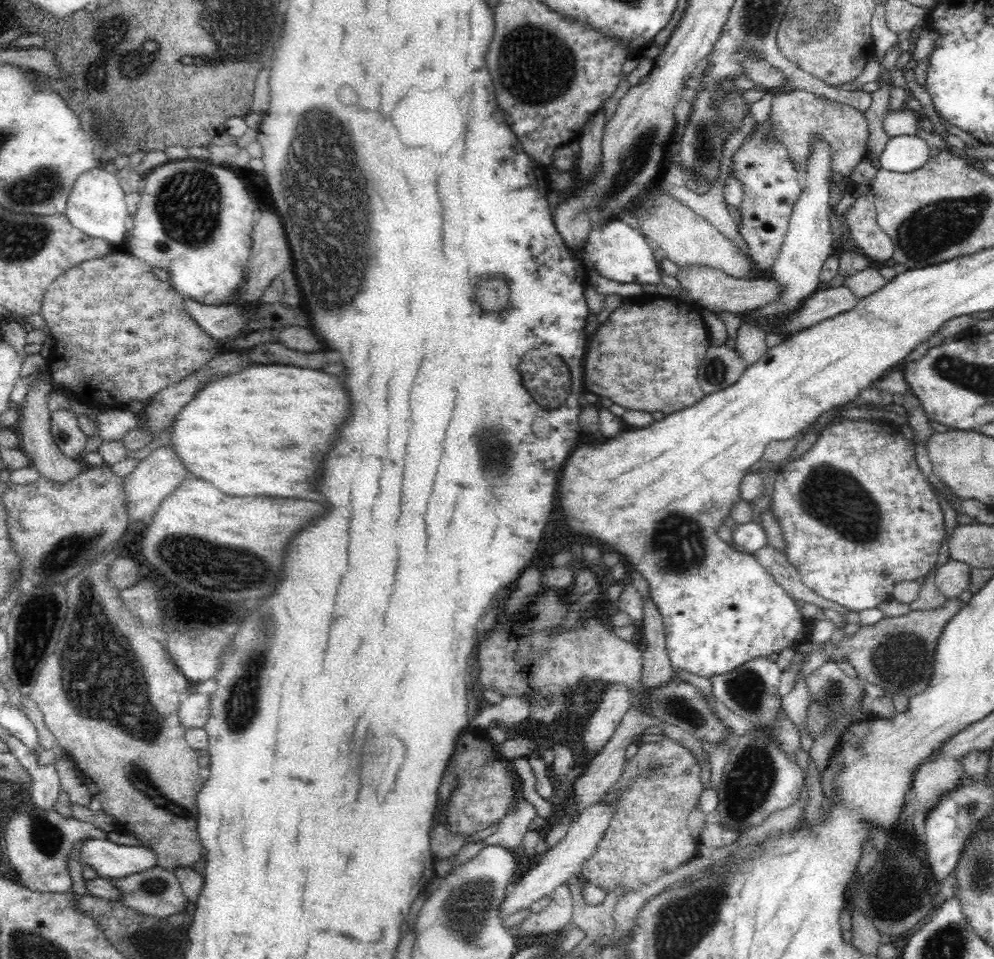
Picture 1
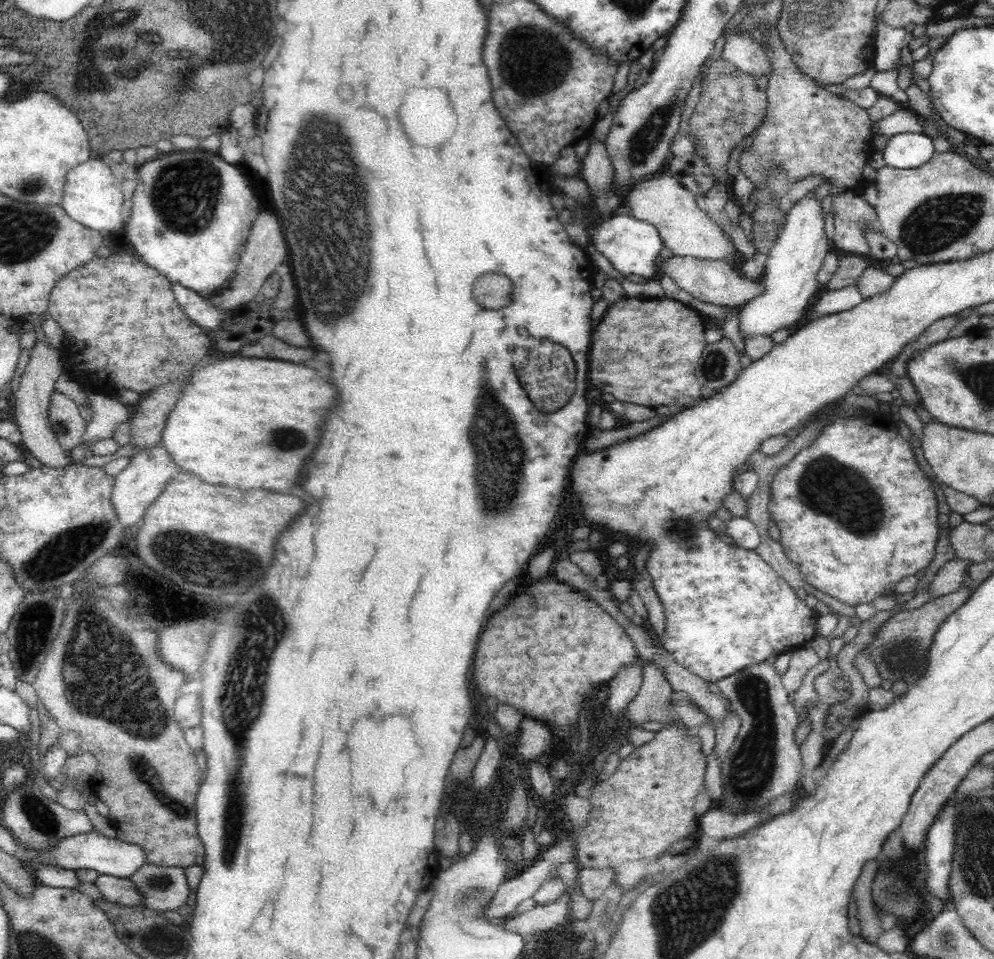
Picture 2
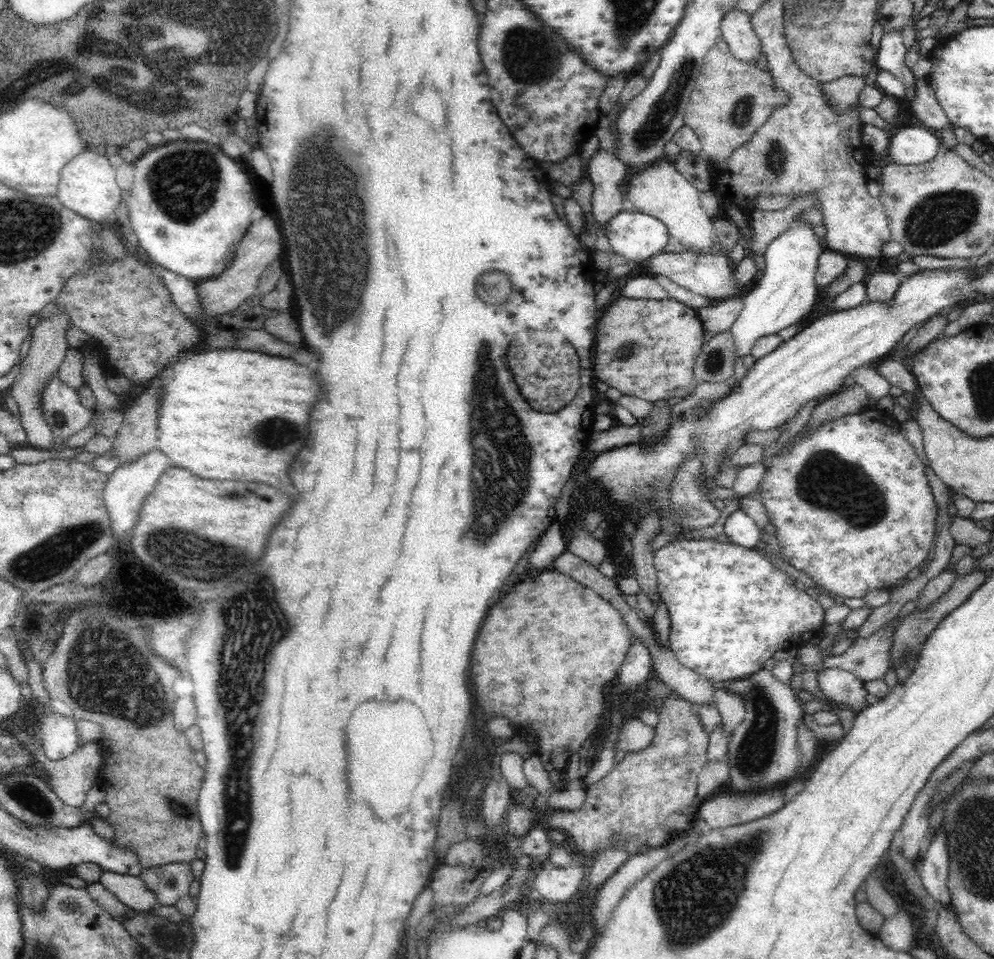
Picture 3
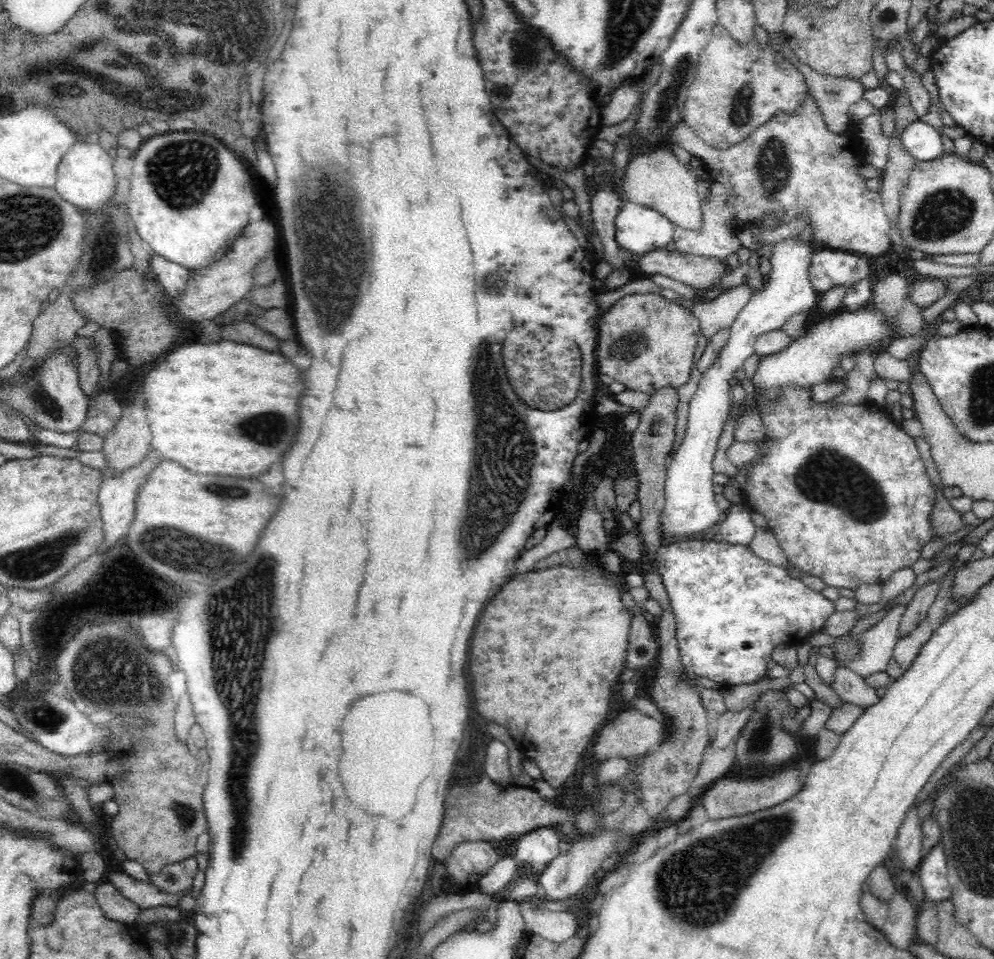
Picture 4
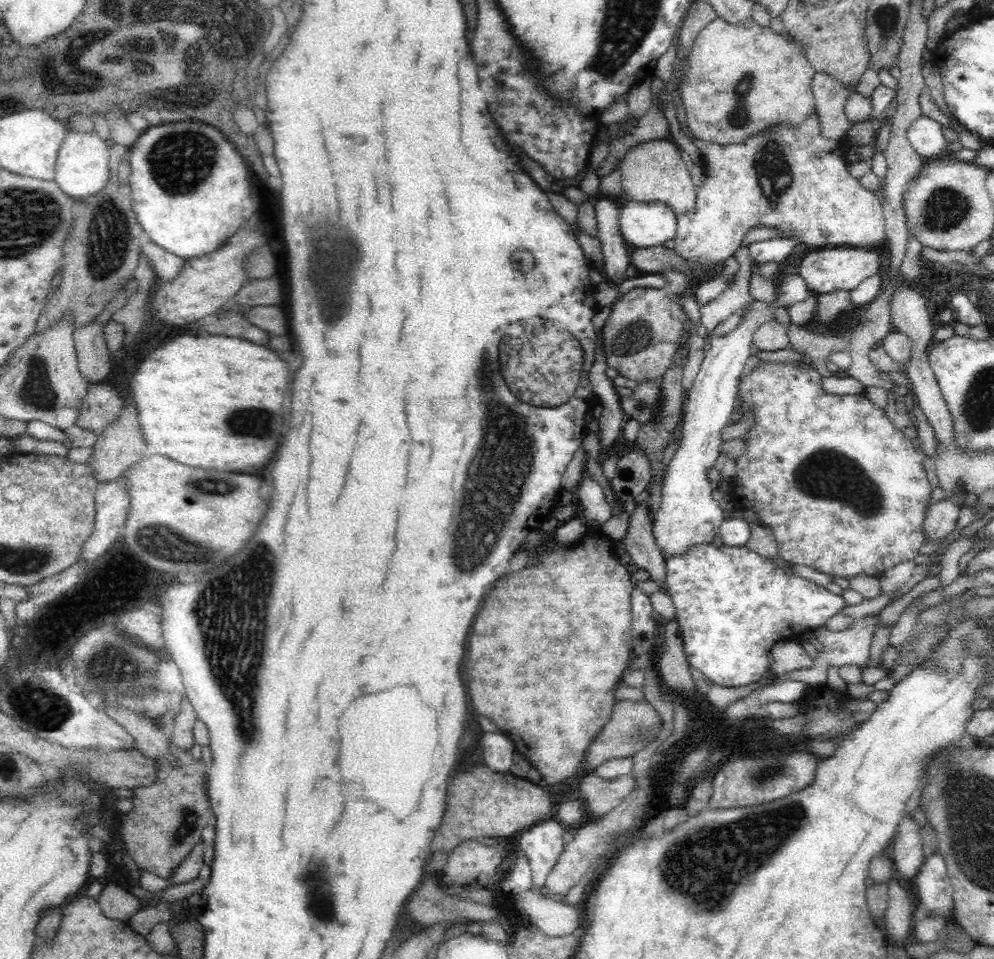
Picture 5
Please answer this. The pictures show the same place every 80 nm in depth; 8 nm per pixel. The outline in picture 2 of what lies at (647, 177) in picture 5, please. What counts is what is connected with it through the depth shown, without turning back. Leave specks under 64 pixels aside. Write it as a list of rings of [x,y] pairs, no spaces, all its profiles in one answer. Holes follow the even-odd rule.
[[[668,172],[644,178],[638,186],[627,194],[624,209],[630,209],[634,218],[656,227],[663,247],[670,249],[674,258],[696,258],[726,262],[733,270],[740,266],[740,257],[728,236],[706,214],[694,204],[694,196],[682,188],[678,178]]]

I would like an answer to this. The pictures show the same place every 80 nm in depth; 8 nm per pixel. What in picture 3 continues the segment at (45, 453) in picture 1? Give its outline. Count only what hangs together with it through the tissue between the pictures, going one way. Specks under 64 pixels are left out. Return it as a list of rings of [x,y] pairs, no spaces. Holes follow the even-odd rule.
[[[58,312],[52,318],[48,318],[46,322],[38,324],[36,328],[31,328],[31,347],[27,352],[27,357],[21,362],[20,374],[10,389],[18,404],[20,427],[26,433],[24,445],[48,453],[51,453],[57,444],[52,429],[47,420],[43,418],[43,413],[40,410],[40,393],[49,383],[50,376],[58,374],[60,365],[64,362],[66,351],[70,348],[66,337],[68,333],[66,328],[70,328],[70,322],[66,316],[60,316]]]

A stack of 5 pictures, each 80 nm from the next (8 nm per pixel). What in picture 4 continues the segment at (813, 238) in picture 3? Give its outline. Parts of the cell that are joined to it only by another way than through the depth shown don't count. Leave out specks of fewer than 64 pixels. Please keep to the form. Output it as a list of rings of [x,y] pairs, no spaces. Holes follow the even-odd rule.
[[[800,233],[771,246],[772,255],[768,258],[771,270],[764,279],[764,286],[750,294],[749,302],[730,326],[730,338],[720,350],[716,364],[701,376],[698,390],[689,401],[687,431],[672,460],[667,463],[665,507],[664,514],[661,514],[661,536],[666,538],[688,538],[692,534],[704,534],[704,530],[720,520],[722,510],[716,505],[712,491],[712,458],[728,414],[728,406],[732,403],[728,381],[733,379],[734,372],[742,368],[744,360],[754,354],[754,343],[761,334],[781,329],[794,314],[810,312],[816,306],[818,292],[813,289],[808,277],[812,255],[816,254],[811,244],[802,241]]]

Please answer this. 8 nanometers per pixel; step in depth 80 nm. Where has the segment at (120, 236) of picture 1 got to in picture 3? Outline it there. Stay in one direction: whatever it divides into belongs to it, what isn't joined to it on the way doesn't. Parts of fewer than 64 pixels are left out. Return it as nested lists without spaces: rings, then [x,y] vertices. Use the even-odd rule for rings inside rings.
[[[81,151],[61,170],[59,184],[58,198],[64,202],[64,206],[76,210],[80,217],[98,225],[116,221],[116,210],[122,200],[121,190],[116,183],[116,170],[110,165],[107,156]]]

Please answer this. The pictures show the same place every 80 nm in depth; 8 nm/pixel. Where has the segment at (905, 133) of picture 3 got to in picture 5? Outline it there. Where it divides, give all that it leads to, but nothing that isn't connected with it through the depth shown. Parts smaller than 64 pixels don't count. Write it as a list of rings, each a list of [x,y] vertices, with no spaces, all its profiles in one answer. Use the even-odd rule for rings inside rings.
[[[921,116],[908,127],[908,142],[924,160],[945,156],[947,140],[943,127],[938,121]]]

